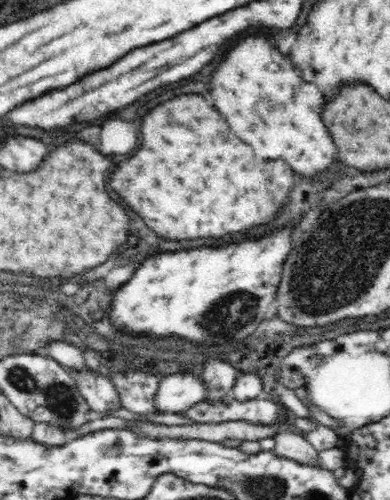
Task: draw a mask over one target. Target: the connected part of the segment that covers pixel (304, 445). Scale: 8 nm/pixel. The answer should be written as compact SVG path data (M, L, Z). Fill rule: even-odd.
M279 433L273 438L275 440L273 450L279 456L291 458L305 465L317 466L319 452L305 437L295 433Z

